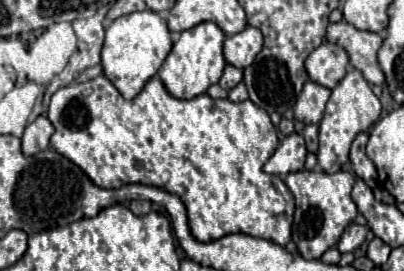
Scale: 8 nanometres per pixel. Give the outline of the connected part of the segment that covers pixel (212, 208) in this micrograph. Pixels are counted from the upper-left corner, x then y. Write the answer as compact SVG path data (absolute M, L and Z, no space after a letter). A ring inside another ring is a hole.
M100 75L88 83L72 83L58 89L52 95L48 119L54 125L54 135L50 137L54 149L76 163L98 187L118 189L128 183L142 183L178 195L186 205L190 233L196 241L208 243L230 233L246 233L276 245L290 241L294 197L280 177L262 171L278 147L278 135L268 113L258 105L250 101L216 101L206 93L182 101L164 89L158 75L154 75L132 101L126 101L118 89Z

